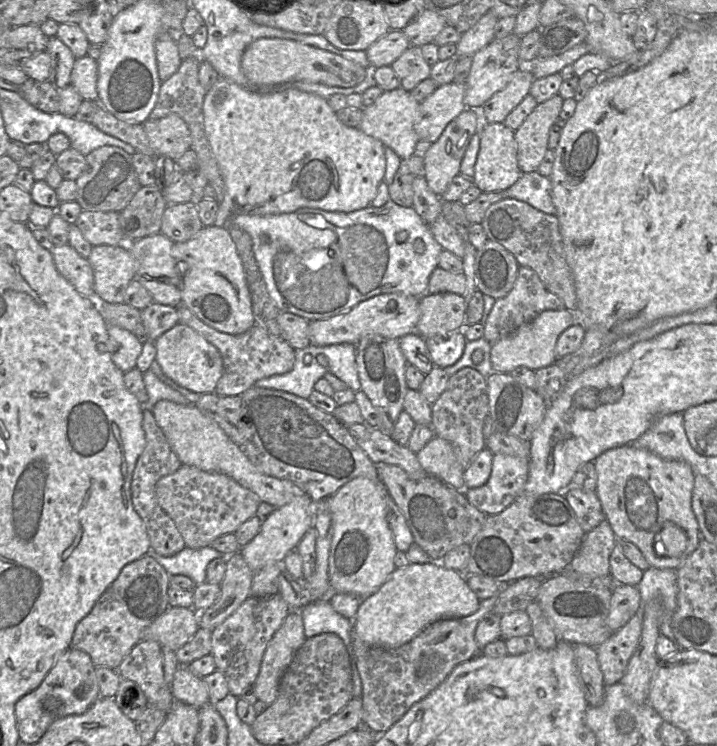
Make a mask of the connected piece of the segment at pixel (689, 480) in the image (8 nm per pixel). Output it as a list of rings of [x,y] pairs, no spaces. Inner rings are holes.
[[[632,444],[609,449],[594,461],[597,473],[597,494],[606,519],[617,539],[634,543],[651,567],[679,569],[699,546],[701,531],[692,508],[695,473],[681,460],[668,460],[635,447]],[[666,522],[673,522],[685,530],[688,543],[680,557],[665,555],[660,531]]]

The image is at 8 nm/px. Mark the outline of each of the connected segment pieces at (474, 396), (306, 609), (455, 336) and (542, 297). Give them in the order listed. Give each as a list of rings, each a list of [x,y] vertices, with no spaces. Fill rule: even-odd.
[[[462,368],[449,378],[445,390],[431,408],[434,433],[452,445],[458,462],[466,470],[477,454],[486,448],[483,427],[489,415],[487,378],[473,368]]]
[[[323,598],[304,606],[300,613],[307,638],[322,633],[334,633],[343,640],[351,658],[353,620],[336,612],[328,598]]]
[[[456,331],[447,336],[428,337],[425,342],[434,366],[446,368],[461,358],[467,340],[462,331]]]
[[[520,267],[517,278],[510,292],[496,300],[484,325],[485,339],[491,346],[497,341],[507,337],[520,326],[533,321],[539,314],[548,310],[563,310],[563,301],[555,294],[549,292],[538,274],[528,267]]]

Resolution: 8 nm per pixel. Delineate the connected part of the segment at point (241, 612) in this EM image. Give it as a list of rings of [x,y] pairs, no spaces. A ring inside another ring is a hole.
[[[280,593],[266,598],[250,595],[212,630],[210,654],[214,658],[216,670],[225,677],[230,694],[239,697],[246,688],[254,685],[266,647],[289,612],[290,608]]]

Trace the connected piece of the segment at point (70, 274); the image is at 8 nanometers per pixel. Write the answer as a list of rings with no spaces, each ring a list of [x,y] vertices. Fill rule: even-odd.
[[[69,244],[53,246],[49,250],[55,266],[76,291],[84,297],[94,298],[94,274],[87,258],[82,257]]]

